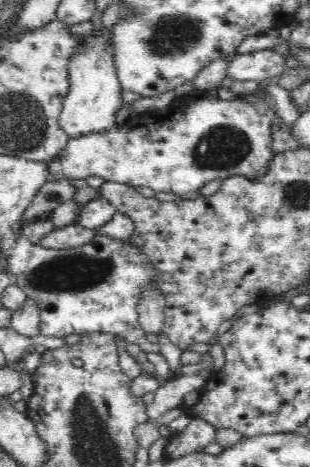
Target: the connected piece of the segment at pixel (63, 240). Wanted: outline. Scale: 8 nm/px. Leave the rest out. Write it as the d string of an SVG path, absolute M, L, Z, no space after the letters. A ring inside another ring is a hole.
M74 222L46 233L40 245L44 249L69 249L88 244L94 235L96 235L95 229L86 228Z

